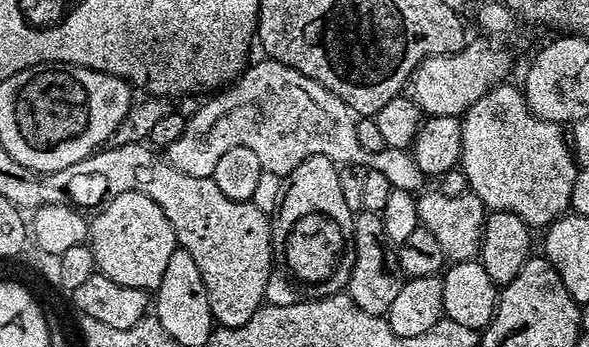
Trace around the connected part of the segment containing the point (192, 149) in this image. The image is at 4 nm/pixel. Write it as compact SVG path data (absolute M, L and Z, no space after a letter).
M269 58L261 59L255 64L253 61L225 90L211 95L214 97L207 104L202 104L194 113L189 113L184 134L180 134L176 142L165 145L166 163L180 170L180 174L188 174L192 178L211 178L216 170L216 162L220 162L220 158L224 158L228 150L244 146L252 150L256 158L260 158L263 173L270 175L271 172L272 175L278 176L277 178L284 178L310 157L322 156L339 166L360 165L369 171L383 173L391 189L404 189L416 194L425 187L423 184L426 183L426 177L407 149L387 147L383 152L364 150L364 146L356 139L357 121L354 114L338 95L298 70Z

